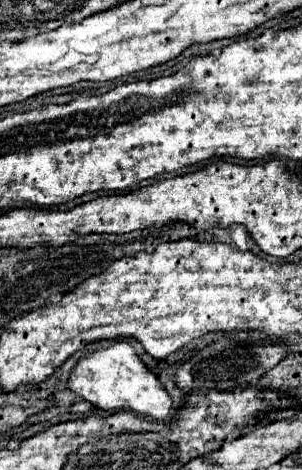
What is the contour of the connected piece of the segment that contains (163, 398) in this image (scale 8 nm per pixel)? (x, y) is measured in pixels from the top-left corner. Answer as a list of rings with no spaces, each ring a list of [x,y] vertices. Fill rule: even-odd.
[[[117,341],[107,349],[99,349],[83,357],[75,365],[67,387],[103,411],[127,409],[155,421],[165,421],[173,409],[173,399],[161,385],[159,377],[143,365],[143,361],[127,341]]]

